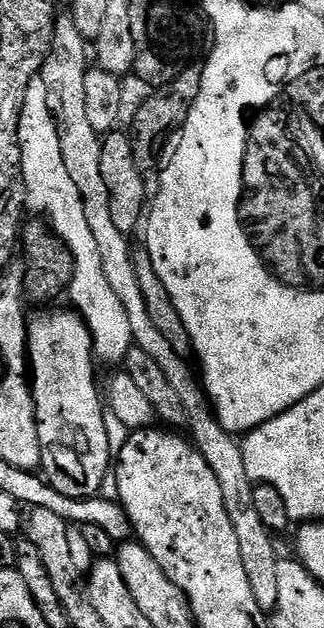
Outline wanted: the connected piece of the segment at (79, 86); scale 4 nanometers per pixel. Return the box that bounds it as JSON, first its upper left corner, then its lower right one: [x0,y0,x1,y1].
[41,16,281,612]

